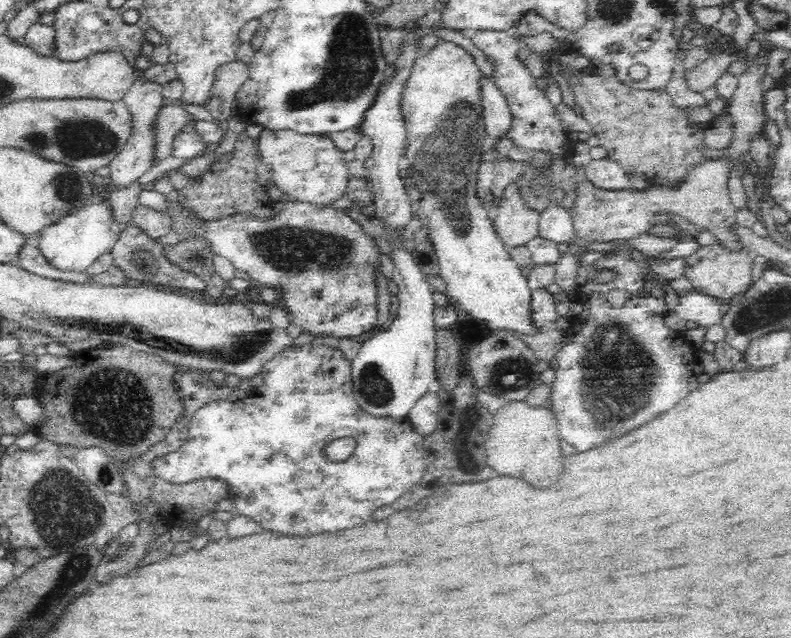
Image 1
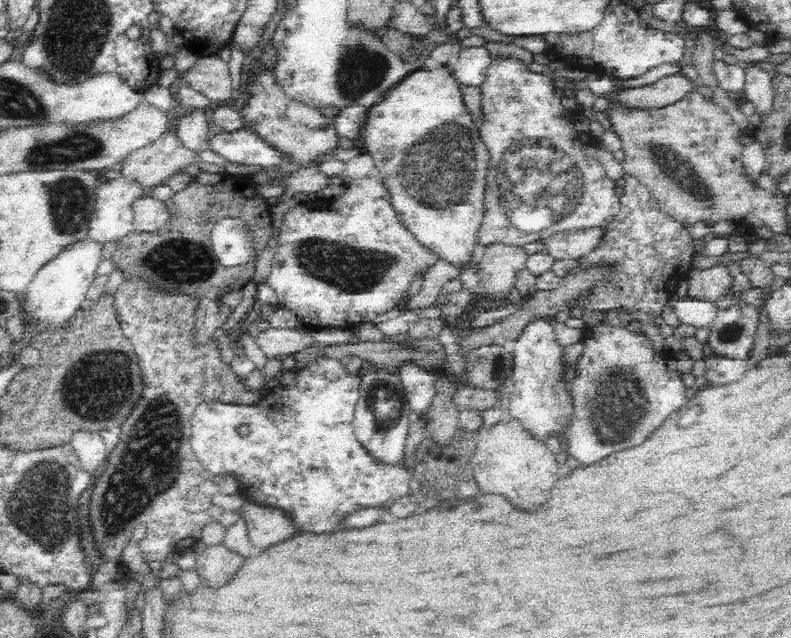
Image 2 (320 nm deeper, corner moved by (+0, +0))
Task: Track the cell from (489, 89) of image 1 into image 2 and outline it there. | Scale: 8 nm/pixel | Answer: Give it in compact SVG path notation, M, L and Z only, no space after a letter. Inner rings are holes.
M483 46L461 49L452 65L455 79L463 86L471 86L478 90L486 78L490 61L491 56Z

